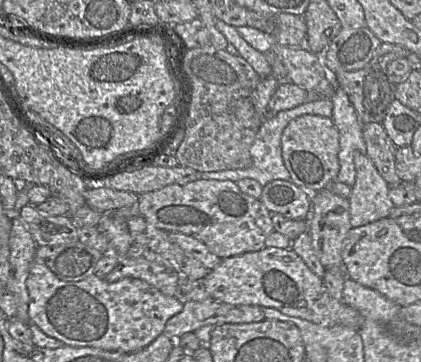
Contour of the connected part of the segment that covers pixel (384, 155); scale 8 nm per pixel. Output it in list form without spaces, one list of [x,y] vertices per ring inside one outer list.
[[[363,124],[362,134],[366,146],[365,154],[372,160],[379,174],[390,186],[401,184],[395,168],[397,148],[382,124]]]

